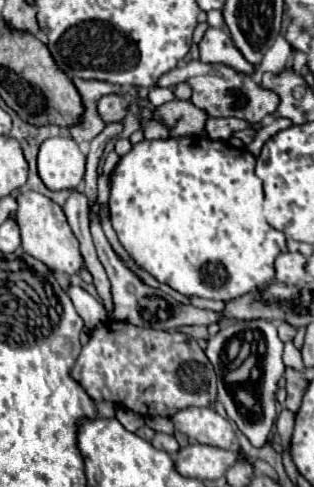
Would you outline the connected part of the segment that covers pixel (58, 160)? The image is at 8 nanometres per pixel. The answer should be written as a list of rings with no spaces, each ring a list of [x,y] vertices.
[[[52,137],[40,145],[38,173],[52,191],[76,189],[84,179],[86,155],[72,137]]]

